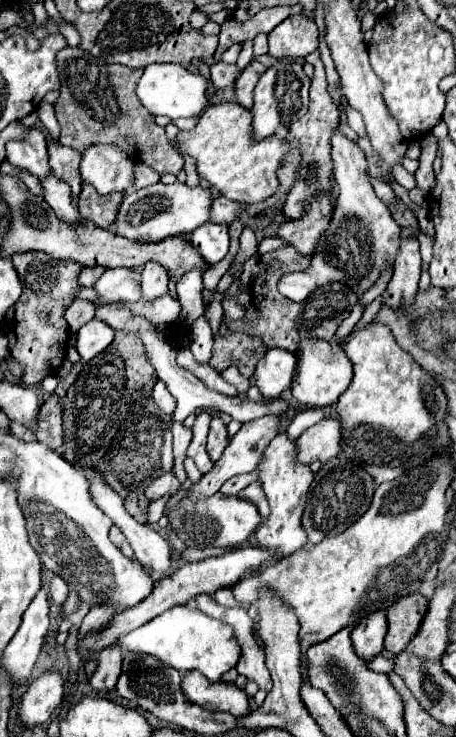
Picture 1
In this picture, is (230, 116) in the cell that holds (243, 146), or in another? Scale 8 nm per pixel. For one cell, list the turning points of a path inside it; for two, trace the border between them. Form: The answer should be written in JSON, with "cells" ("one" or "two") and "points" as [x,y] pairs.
{"cells":"one","points":[[235,129]]}

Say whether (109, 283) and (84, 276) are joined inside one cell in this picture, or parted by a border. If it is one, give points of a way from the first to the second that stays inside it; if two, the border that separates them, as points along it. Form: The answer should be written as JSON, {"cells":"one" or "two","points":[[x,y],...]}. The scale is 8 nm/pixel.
{"cells":"two","points":[[93,288],[93,285],[95,285],[95,283],[103,276],[103,273],[106,271],[106,269]]}

